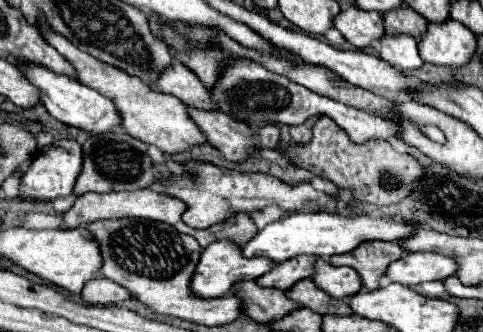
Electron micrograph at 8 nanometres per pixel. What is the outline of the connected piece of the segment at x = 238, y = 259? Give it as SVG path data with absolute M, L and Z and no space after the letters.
M216 241L212 245L208 245L202 255L200 261L196 265L196 271L190 279L190 291L196 297L208 299L208 297L222 297L224 293L228 293L232 289L232 285L236 281L250 281L250 279L258 279L260 275L264 275L266 271L272 269L272 261L264 259L264 257L256 257L256 259L246 259L240 255L240 249L234 243L228 241Z

